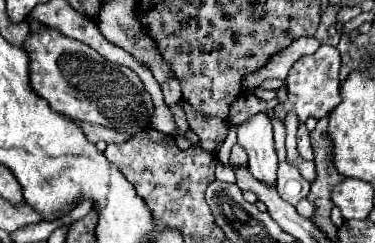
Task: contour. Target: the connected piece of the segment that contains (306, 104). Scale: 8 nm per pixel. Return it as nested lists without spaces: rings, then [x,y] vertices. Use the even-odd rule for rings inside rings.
[[[319,46],[319,50],[311,56],[303,56],[299,58],[291,70],[289,70],[289,76],[287,76],[287,86],[289,86],[289,98],[283,102],[283,104],[277,104],[275,106],[275,118],[283,120],[287,112],[295,112],[297,118],[301,122],[305,122],[309,116],[313,118],[325,118],[339,102],[339,66],[341,66],[341,60],[339,60],[339,52],[337,48],[333,46]]]

